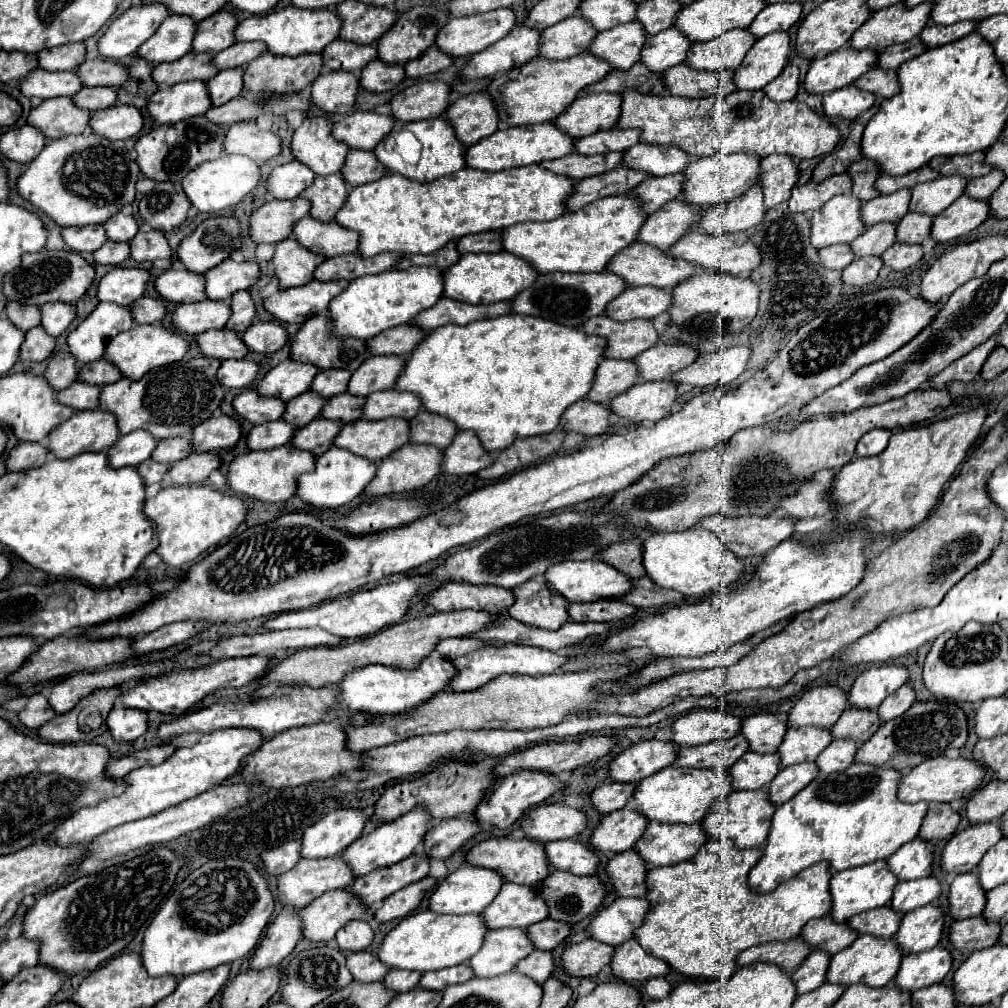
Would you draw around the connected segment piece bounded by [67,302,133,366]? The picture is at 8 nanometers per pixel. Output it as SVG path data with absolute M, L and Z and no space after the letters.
M101 302L67 338L67 348L75 356L77 366L95 362L103 356L103 348L111 338L133 326L129 308Z

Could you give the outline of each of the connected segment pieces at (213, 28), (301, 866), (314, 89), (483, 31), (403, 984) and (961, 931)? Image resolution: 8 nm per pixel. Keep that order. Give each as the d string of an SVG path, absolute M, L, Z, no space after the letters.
M217 12L207 20L197 24L197 32L193 38L191 52L209 52L217 54L233 44L233 28L237 18L231 12Z
M333 856L329 860L299 860L297 866L277 880L279 902L291 908L305 908L327 890L349 886L351 872L343 868L343 860Z
M327 72L311 84L311 102L325 114L347 114L353 110L359 82L351 72Z
M509 8L465 18L451 18L439 30L435 46L451 58L467 58L505 38L513 24L515 14Z
M389 970L387 976L383 978L383 986L395 994L403 994L403 992L409 992L413 988L417 988L417 982L419 982L419 976L417 972L403 972L403 970Z
M975 916L975 918L965 918L965 920L957 920L951 924L949 928L949 942L957 948L957 950L983 950L987 946L993 946L997 942L999 936L999 924L987 924L983 920L983 916Z

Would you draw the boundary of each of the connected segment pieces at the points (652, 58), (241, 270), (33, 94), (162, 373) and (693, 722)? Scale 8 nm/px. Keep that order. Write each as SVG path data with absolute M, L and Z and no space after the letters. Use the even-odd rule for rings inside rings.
M667 28L655 36L647 36L641 50L641 64L645 64L653 74L661 74L671 66L681 64L689 46L691 42L687 42L681 32Z
M223 260L205 274L205 294L209 300L229 300L235 292L255 284L259 266L255 262Z
M37 68L19 80L21 94L39 100L73 96L79 88L81 80L79 76L75 76L75 72L45 72Z
M199 356L199 358L181 360L177 364L157 368L155 372L149 372L145 380L139 380L139 382L119 380L115 384L103 386L99 396L99 410L111 412L117 418L117 428L121 436L133 430L145 430L155 440L173 438L173 436L189 436L195 424L201 424L207 418L211 418L223 400L223 386L215 380L215 372L219 364L221 364L219 360ZM145 400L151 402L151 410L149 406L145 408L147 404Z
M691 710L673 722L667 740L677 746L709 744L739 734L739 724L741 718L723 710Z

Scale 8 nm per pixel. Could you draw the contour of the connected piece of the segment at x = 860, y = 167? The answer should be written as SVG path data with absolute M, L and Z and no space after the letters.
M859 160L859 162L855 162L855 164L847 170L847 174L849 174L851 180L853 180L851 192L853 192L855 198L859 196L861 202L867 202L867 200L879 196L879 194L875 192L875 188L873 188L875 178L879 176L879 174L875 172L875 164L871 164L869 160Z

